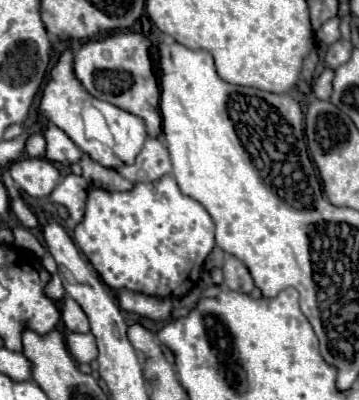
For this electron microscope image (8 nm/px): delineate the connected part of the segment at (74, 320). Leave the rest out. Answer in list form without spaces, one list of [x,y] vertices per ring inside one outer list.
[[[71,296],[63,298],[61,318],[63,318],[65,328],[71,332],[89,332],[89,320],[87,320],[83,308]]]

